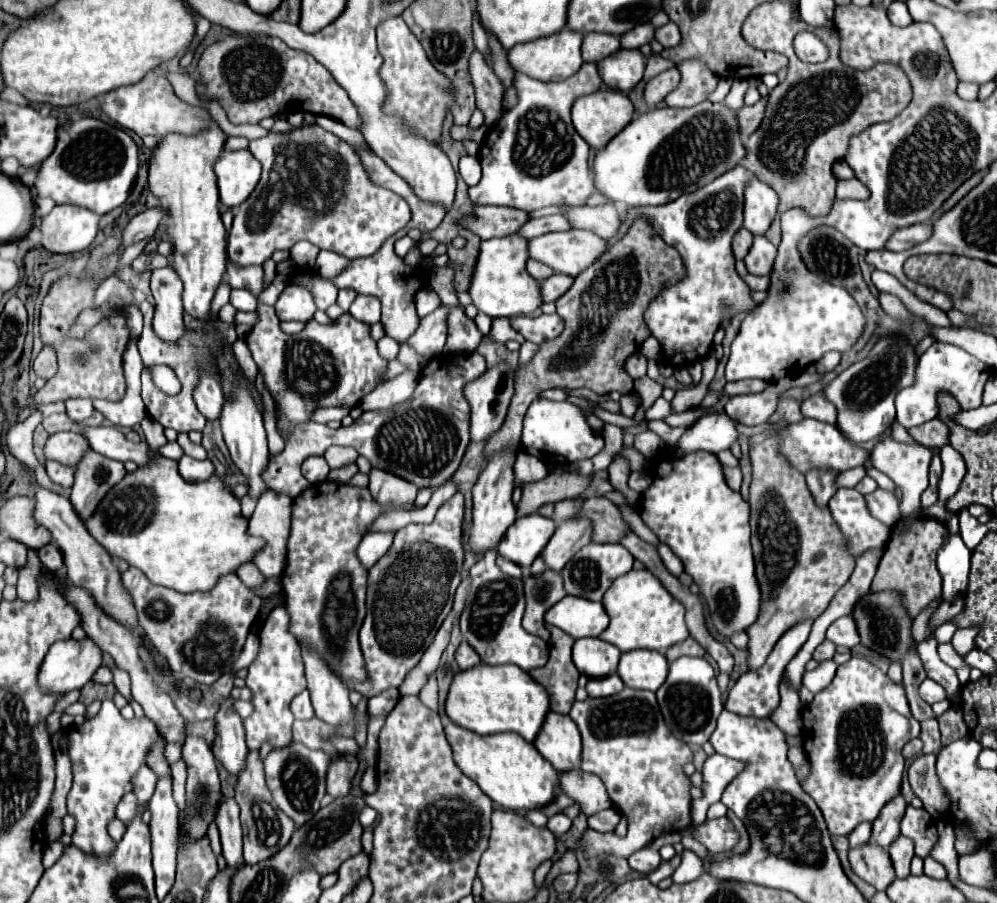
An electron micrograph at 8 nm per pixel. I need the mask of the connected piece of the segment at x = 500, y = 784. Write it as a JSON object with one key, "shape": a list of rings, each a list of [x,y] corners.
{"shape":[[[449,722],[445,726],[445,736],[453,748],[455,764],[477,782],[477,786],[503,810],[531,812],[541,810],[555,800],[559,794],[559,772],[545,760],[533,744],[525,744],[521,736],[497,734],[497,736],[477,736],[475,732],[461,730],[457,724]]]}

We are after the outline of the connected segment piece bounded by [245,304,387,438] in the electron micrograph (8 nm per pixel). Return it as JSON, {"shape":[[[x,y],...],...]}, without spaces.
{"shape":[[[257,306],[257,322],[245,338],[253,360],[263,374],[263,384],[275,400],[277,432],[281,438],[293,434],[297,424],[309,422],[311,414],[325,406],[355,406],[369,394],[387,368],[377,352],[377,342],[369,336],[369,324],[341,314],[333,324],[309,320],[299,336],[285,334],[273,306]]]}

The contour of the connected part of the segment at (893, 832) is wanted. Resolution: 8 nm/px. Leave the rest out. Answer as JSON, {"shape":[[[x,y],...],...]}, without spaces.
{"shape":[[[899,794],[895,800],[891,800],[883,810],[881,814],[877,816],[877,820],[873,822],[873,832],[871,832],[871,842],[873,844],[879,844],[881,848],[887,848],[899,838],[901,830],[899,830],[899,824],[901,824],[901,816],[905,814],[905,800],[903,796]]]}

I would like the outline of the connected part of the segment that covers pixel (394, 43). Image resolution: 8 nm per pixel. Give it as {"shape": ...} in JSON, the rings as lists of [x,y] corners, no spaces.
{"shape":[[[391,16],[383,20],[377,26],[377,44],[379,52],[383,56],[383,66],[381,66],[381,78],[387,84],[389,96],[387,96],[387,106],[385,110],[389,114],[401,114],[407,124],[411,124],[421,136],[437,144],[441,136],[441,124],[445,118],[447,108],[453,102],[453,92],[451,92],[451,80],[447,80],[441,72],[433,68],[433,64],[427,60],[425,50],[421,48],[419,40],[413,36],[413,32],[407,28],[401,16]]]}

